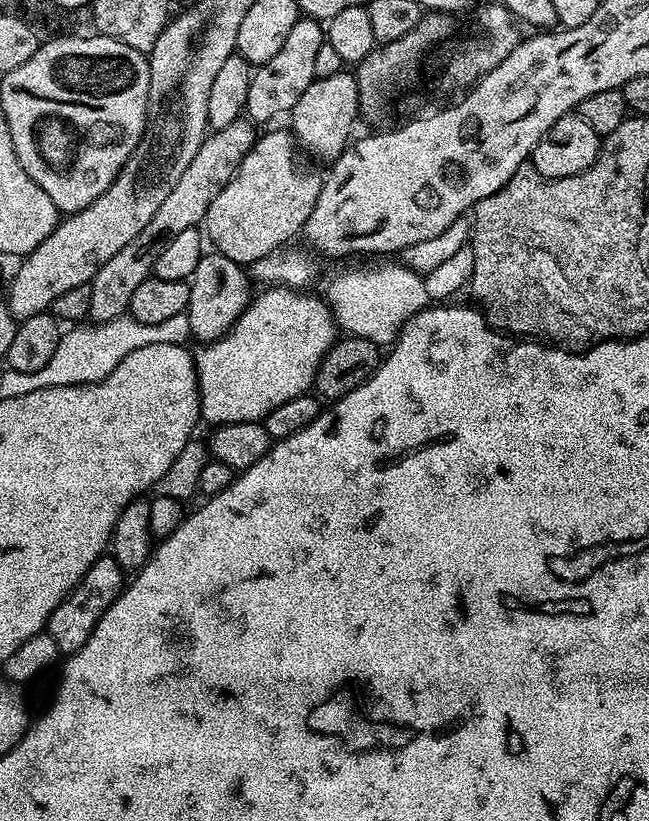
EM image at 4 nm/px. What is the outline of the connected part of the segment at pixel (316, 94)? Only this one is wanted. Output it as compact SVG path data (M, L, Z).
M342 70L338 74L330 74L330 78L315 79L310 86L306 86L302 98L298 98L298 102L292 107L290 131L303 151L305 148L310 155L331 162L340 157L348 147L353 135L352 123L361 112L356 77L351 71Z

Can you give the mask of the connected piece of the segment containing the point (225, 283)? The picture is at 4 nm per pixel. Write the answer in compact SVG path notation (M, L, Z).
M212 250L201 256L190 277L192 293L186 313L195 339L200 339L200 342L219 340L236 325L236 319L247 310L254 296L248 280L250 281L249 273L241 265L221 256L219 252Z

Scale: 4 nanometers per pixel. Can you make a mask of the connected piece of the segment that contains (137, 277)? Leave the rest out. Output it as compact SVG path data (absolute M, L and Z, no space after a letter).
M247 118L230 122L230 126L217 128L211 134L205 135L198 154L194 154L190 166L186 166L174 190L166 194L166 202L158 206L158 214L154 214L154 218L146 222L146 230L142 230L142 234L138 234L134 242L122 246L122 250L118 250L118 254L114 254L110 262L103 264L92 279L90 310L87 314L89 321L105 324L128 312L130 298L134 298L134 290L138 290L140 283L152 276L152 267L164 242L174 234L182 234L182 230L197 227L203 221L210 210L210 202L214 202L226 182L230 182L242 158L246 158L246 154L254 146L257 135L257 129Z

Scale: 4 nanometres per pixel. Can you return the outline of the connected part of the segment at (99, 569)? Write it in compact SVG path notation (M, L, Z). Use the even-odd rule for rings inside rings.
M105 554L98 557L94 566L86 570L78 586L74 586L74 590L68 593L65 600L56 607L54 614L50 614L48 619L46 632L54 638L61 654L71 654L82 650L82 646L86 646L86 638L90 638L94 626L98 626L98 618L106 614L108 607L120 597L125 587L126 572L120 568L114 556Z

